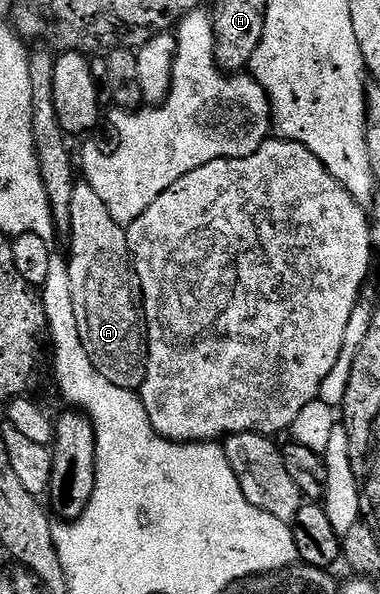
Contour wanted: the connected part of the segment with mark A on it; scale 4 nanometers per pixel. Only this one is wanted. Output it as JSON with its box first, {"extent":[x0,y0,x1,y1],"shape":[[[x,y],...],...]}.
{"extent":[70,181,146,391],"shape":[[[84,181],[75,182],[72,193],[70,238],[70,276],[72,305],[76,308],[76,329],[84,341],[92,365],[112,385],[138,391],[146,376],[146,317],[142,313],[142,290],[134,261],[130,257],[127,228],[112,221],[96,189]]]}

